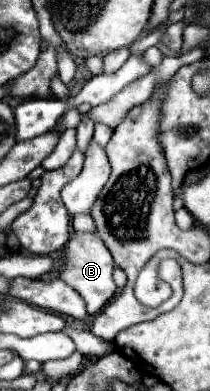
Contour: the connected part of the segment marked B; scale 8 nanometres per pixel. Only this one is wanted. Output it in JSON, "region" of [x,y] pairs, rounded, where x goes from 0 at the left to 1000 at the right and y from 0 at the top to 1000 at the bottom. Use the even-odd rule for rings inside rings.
{"region":[[[357,593],[329,624],[310,629],[310,650],[319,660],[338,660],[338,680],[319,680],[319,691],[290,691],[290,716],[310,716],[338,737],[357,737],[395,757],[424,803],[462,803],[557,747],[557,731],[538,721],[548,670],[529,665],[529,645],[490,629],[471,604]]]}

